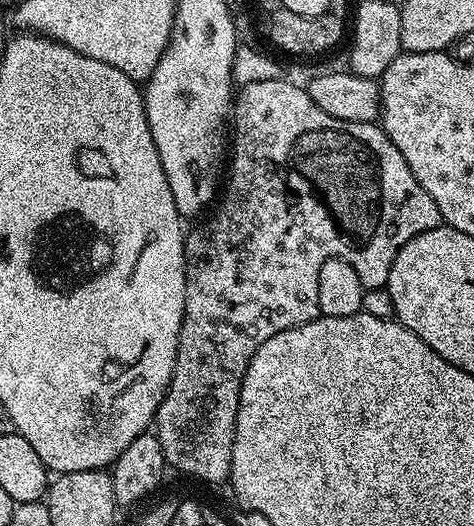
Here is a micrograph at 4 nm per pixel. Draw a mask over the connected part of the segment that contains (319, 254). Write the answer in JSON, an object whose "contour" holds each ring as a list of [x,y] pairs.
{"contour":[[[286,79],[252,82],[237,89],[236,99],[232,104],[232,155],[228,160],[230,185],[227,188],[225,185],[217,201],[218,209],[214,213],[211,211],[203,224],[198,224],[186,232],[186,309],[180,326],[174,377],[158,407],[156,435],[167,465],[171,469],[175,468],[186,476],[195,476],[206,484],[218,484],[221,480],[222,483],[229,481],[232,442],[236,434],[236,410],[240,406],[240,386],[252,354],[256,354],[256,350],[264,346],[264,342],[268,342],[272,334],[304,326],[304,322],[312,322],[320,315],[320,266],[324,266],[326,260],[343,260],[352,265],[356,274],[360,274],[363,289],[385,289],[392,262],[396,262],[396,254],[400,254],[402,247],[412,238],[416,238],[416,234],[432,230],[443,223],[436,202],[432,202],[432,194],[428,194],[428,190],[424,190],[424,186],[416,182],[416,174],[412,174],[408,162],[404,162],[404,154],[396,150],[388,134],[383,132],[377,123],[361,124],[332,118],[332,114],[324,114],[324,110],[320,110],[320,106],[312,102],[309,91],[303,85],[301,88],[300,85]]]}

